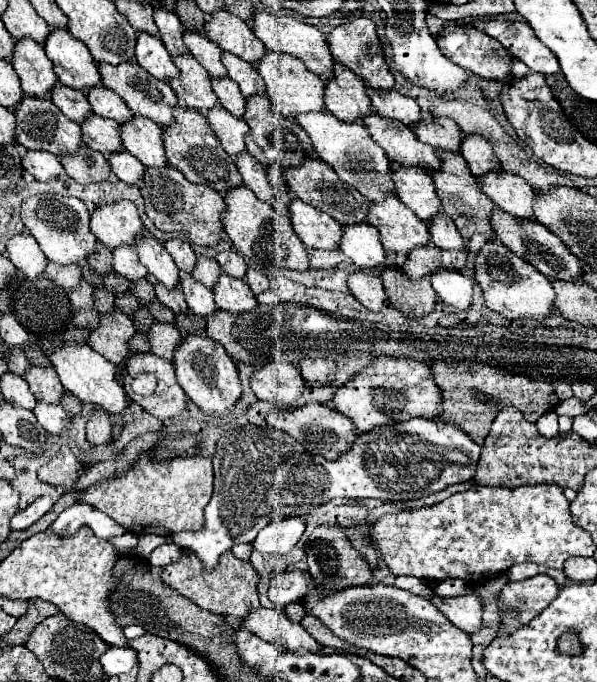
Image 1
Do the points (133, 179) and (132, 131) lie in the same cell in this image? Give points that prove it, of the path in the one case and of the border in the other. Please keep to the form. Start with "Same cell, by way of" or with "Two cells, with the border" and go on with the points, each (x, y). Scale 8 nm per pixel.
Two cells, with the border (123, 150), (129, 151), (132, 155), (134, 155), (134, 157), (136, 157), (136, 159), (139, 159), (145, 165), (145, 167)

